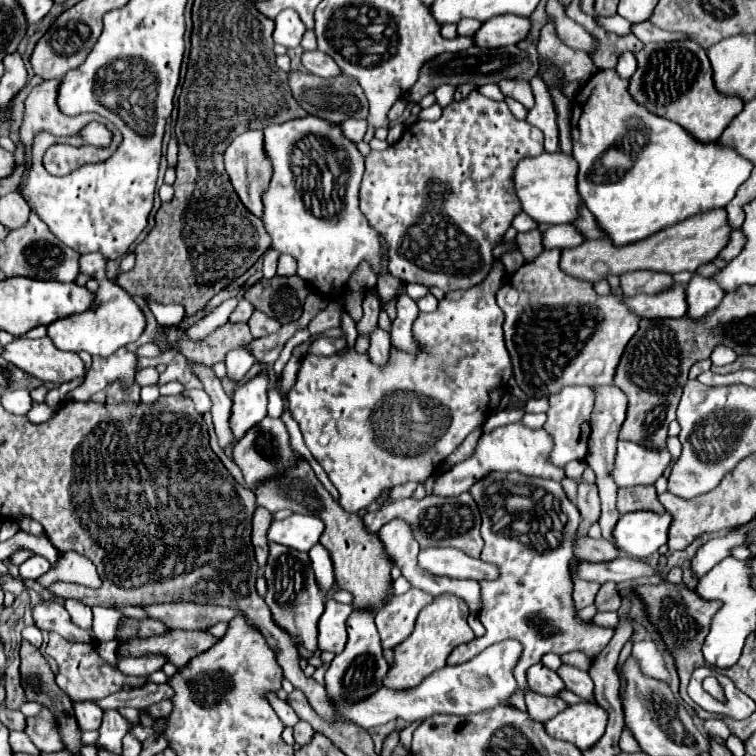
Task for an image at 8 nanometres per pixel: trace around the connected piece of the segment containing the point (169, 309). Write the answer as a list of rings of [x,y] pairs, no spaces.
[[[148,302],[148,304],[150,304],[150,310],[154,312],[156,320],[162,326],[176,326],[176,322],[180,322],[184,318],[184,310],[180,308],[180,304],[170,304],[170,306],[156,304],[156,302]]]

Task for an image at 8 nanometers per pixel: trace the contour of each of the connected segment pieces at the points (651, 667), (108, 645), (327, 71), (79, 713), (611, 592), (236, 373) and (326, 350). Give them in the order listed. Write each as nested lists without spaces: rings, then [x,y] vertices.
[[[634,642],[632,656],[634,656],[634,660],[638,660],[638,666],[642,668],[644,676],[650,676],[654,680],[668,680],[668,670],[664,666],[662,652],[655,642]]]
[[[117,640],[107,642],[100,642],[97,648],[99,655],[103,660],[106,660],[112,667],[117,667],[116,648],[118,646]]]
[[[312,50],[312,52],[304,52],[302,54],[302,64],[304,68],[320,78],[334,78],[340,76],[338,66],[334,64],[334,60],[330,60],[330,56],[326,56],[320,50]]]
[[[90,700],[74,702],[74,712],[76,712],[76,720],[78,720],[78,726],[80,726],[82,732],[100,728],[102,710],[94,702],[90,702]]]
[[[610,582],[610,584],[604,584],[600,586],[598,590],[598,596],[594,600],[594,606],[598,608],[598,612],[616,612],[620,608],[620,596],[616,592],[616,584]]]
[[[236,348],[236,350],[230,350],[226,354],[224,362],[226,362],[226,370],[228,370],[226,376],[230,380],[240,380],[256,364],[256,358],[250,352],[250,348]]]
[[[320,336],[318,340],[312,342],[310,346],[310,352],[312,354],[322,354],[322,356],[330,356],[330,354],[336,354],[340,352],[342,348],[346,348],[346,338],[326,338],[326,336]]]

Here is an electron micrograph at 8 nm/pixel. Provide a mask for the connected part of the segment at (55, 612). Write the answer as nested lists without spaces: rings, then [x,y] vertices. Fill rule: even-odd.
[[[42,602],[32,610],[32,614],[34,614],[34,624],[42,632],[54,632],[60,634],[64,640],[82,640],[86,644],[98,642],[92,630],[82,630],[76,624],[72,624],[70,614],[58,602]]]

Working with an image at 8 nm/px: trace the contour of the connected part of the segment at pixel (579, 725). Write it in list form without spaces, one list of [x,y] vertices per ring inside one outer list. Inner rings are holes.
[[[578,702],[574,706],[568,706],[564,712],[550,718],[548,722],[544,722],[544,728],[552,738],[566,740],[578,746],[580,750],[588,750],[604,734],[606,722],[608,716],[602,706]]]

